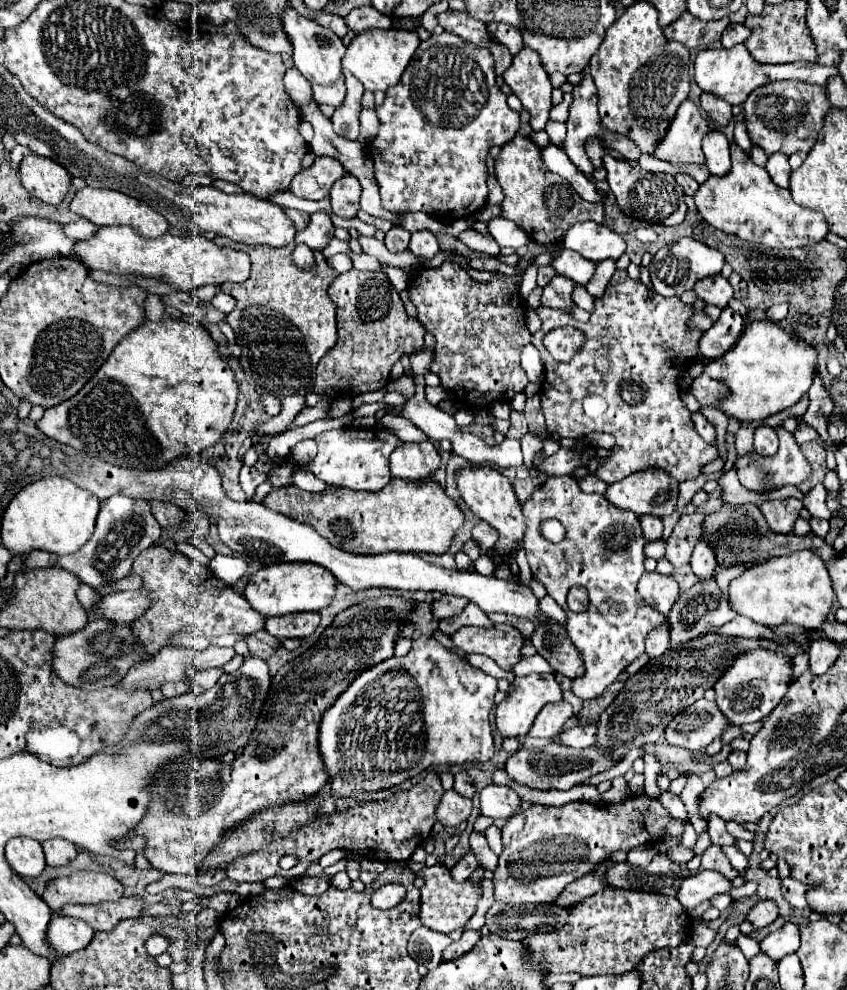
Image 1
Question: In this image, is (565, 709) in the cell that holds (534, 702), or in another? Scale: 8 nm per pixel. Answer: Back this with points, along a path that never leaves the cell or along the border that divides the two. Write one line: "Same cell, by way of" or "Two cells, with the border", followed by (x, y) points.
Two cells, with the border (528, 736), (531, 727), (534, 725), (535, 717), (538, 717), (538, 714), (548, 704), (558, 703), (563, 700)

